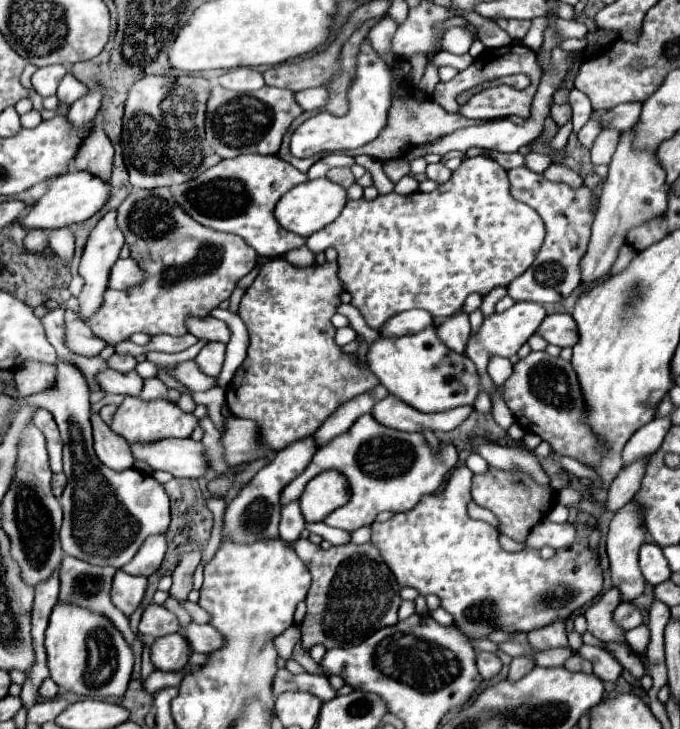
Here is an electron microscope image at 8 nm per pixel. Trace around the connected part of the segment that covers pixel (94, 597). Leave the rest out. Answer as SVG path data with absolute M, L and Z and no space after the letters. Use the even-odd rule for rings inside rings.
M65 555L63 561L61 561L61 569L59 569L59 579L61 579L61 593L59 593L59 601L67 601L67 603L75 603L75 605L83 605L83 607L89 607L93 611L107 611L109 613L109 619L117 625L117 629L123 633L123 637L127 641L131 641L135 635L131 633L129 629L129 621L127 617L115 609L115 605L111 603L109 599L109 591L111 591L111 581L113 581L113 575L115 575L115 567L95 567L95 565L89 565L85 561L79 561L75 557L69 557Z

